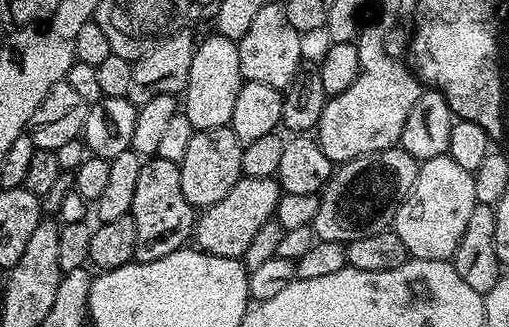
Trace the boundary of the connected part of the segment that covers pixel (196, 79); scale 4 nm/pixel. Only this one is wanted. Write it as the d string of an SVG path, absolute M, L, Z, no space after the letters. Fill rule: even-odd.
M211 33L194 49L192 69L184 92L184 114L192 121L195 132L225 127L230 122L244 80L240 73L240 53L233 39Z

